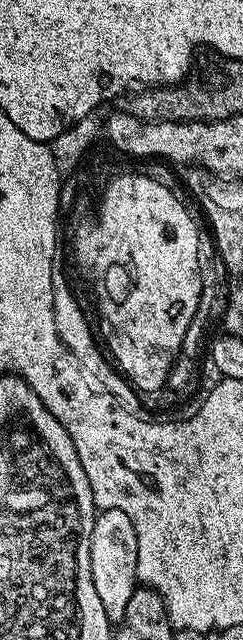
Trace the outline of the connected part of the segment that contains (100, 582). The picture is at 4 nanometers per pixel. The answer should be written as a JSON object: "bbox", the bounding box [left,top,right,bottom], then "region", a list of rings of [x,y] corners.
{"bbox":[90,509,139,623],"region":[[[104,509],[95,516],[90,540],[90,566],[96,595],[100,595],[100,603],[104,603],[108,619],[112,623],[122,621],[124,611],[128,611],[128,599],[132,599],[139,584],[136,531],[132,527],[132,519],[128,519],[124,511]]]}

